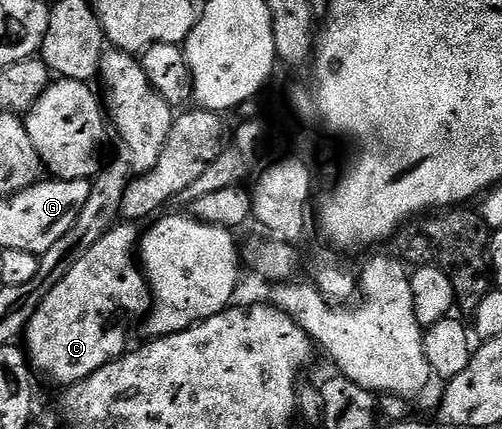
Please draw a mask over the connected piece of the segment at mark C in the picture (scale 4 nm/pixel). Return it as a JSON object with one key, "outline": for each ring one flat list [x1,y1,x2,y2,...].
{"outline":[[117,223,108,229,104,237,55,283,51,295,43,299,43,303,31,315,23,334,24,352,34,370,37,369,45,377,50,377,60,387,68,387,87,379,87,375,95,375,118,357,124,357,129,345,129,332,133,324,142,315,148,314,151,308,151,290,149,281,145,278,143,269,135,254,138,252,139,230,133,223]]}

